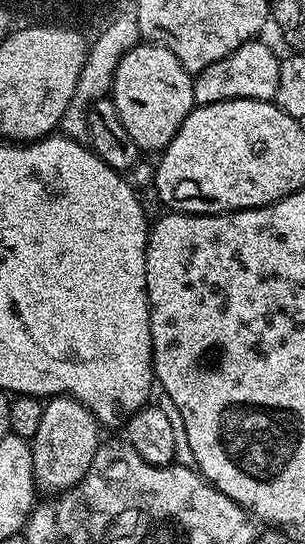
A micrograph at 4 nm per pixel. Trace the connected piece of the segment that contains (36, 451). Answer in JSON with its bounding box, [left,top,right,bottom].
[30,396,102,496]

